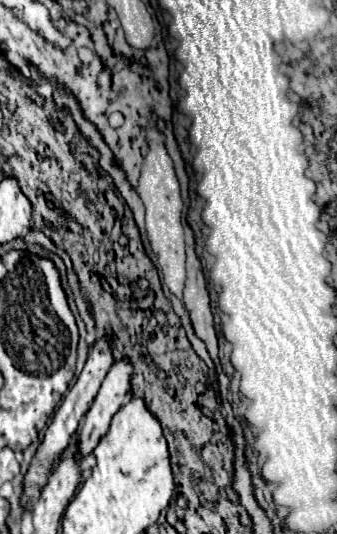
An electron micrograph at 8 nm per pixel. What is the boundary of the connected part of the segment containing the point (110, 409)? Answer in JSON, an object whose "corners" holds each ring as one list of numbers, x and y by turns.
{"corners":[[129,360,115,362,111,370,107,372,99,394,95,396,87,416,81,420,79,426,79,436,77,436,77,460,85,460,87,456,93,454,101,438,109,432,111,418,117,414,123,402,131,398,131,388,129,388,129,378,131,378,131,364]]}

